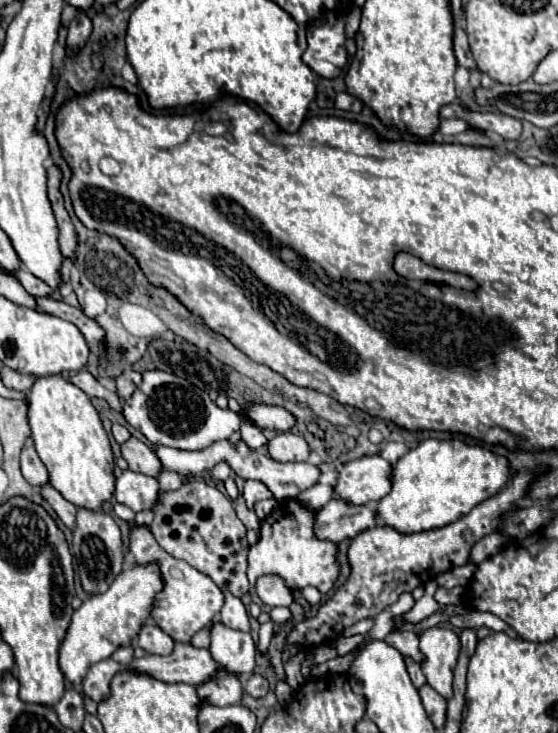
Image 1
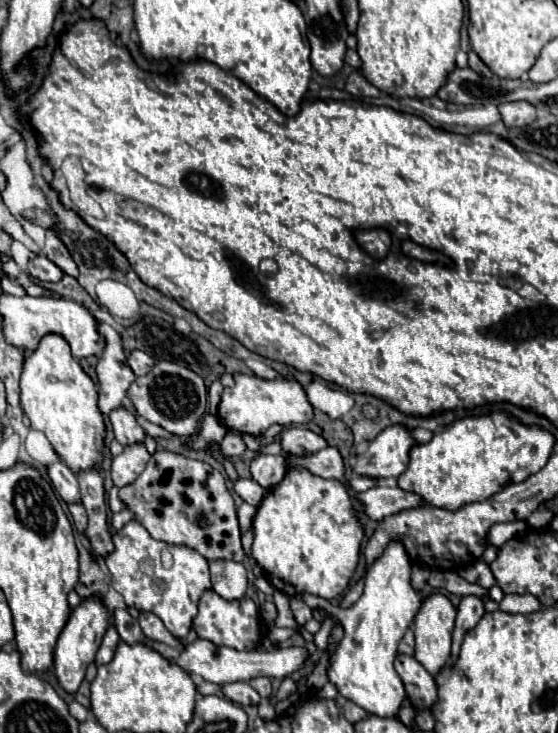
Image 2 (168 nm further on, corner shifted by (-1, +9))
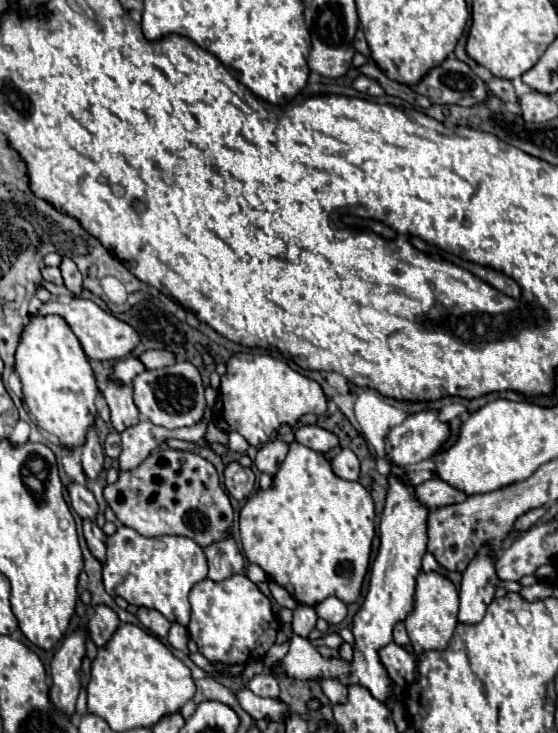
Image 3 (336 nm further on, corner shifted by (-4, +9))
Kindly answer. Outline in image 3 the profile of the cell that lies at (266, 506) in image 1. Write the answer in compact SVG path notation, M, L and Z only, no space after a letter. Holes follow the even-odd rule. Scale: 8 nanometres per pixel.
M236 462L226 466L224 480L230 496L234 496L236 500L244 500L254 492L254 472L250 468L242 468Z

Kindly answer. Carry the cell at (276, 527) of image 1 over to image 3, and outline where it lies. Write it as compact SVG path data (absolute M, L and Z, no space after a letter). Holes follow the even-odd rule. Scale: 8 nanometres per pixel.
M298 442L290 444L290 452L274 476L268 490L254 492L252 498L240 510L240 540L248 562L258 564L272 582L280 584L290 596L300 602L314 606L328 596L340 598L350 604L358 598L370 560L370 546L374 538L374 504L366 488L358 482L338 478L330 462Z

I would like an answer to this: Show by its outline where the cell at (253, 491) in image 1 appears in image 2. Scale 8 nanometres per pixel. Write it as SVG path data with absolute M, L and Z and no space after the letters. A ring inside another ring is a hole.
M257 454L257 458L251 462L251 476L267 490L277 486L281 482L281 476L285 476L285 458L271 454Z

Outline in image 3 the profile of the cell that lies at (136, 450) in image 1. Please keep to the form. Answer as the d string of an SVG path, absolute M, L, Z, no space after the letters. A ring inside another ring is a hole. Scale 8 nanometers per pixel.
M108 380L104 398L110 406L112 426L116 428L116 432L124 432L124 428L130 428L132 424L140 422L138 408L132 400L132 386L124 386L124 384Z

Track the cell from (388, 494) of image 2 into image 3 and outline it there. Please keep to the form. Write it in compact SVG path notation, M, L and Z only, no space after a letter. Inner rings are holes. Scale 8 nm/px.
M434 478L434 480L426 480L420 486L414 488L414 496L416 500L426 506L426 508L440 508L440 506L448 506L448 504L456 504L456 502L464 502L466 494L448 486L446 482Z

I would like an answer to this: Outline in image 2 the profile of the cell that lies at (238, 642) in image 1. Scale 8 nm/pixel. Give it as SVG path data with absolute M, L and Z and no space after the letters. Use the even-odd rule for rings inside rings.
M207 590L199 600L199 614L193 620L193 630L203 640L209 640L217 646L229 646L235 650L255 650L261 644L259 610L249 596L241 600L225 600L213 590Z

